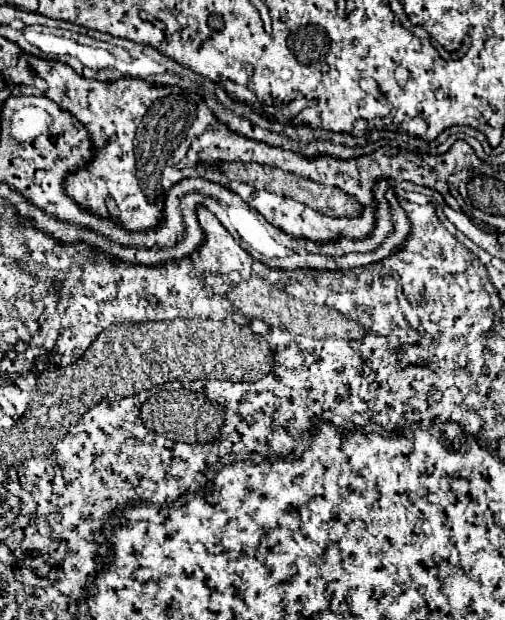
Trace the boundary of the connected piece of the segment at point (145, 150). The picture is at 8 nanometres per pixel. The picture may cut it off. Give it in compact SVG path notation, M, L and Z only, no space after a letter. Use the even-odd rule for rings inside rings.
M32 58L30 64L32 70L48 82L46 96L54 100L62 110L68 110L88 130L92 138L94 156L88 166L72 170L64 178L62 186L66 196L70 196L76 204L84 206L94 216L104 216L106 200L114 200L116 208L120 210L124 230L128 232L146 232L162 224L166 192L174 184L184 178L206 178L240 194L248 206L258 210L272 226L280 228L292 238L306 238L312 242L334 242L338 238L362 240L372 234L376 222L376 206L372 200L374 180L406 180L432 188L436 186L436 178L452 178L452 170L480 170L482 166L482 160L464 140L456 140L454 146L442 156L416 154L384 146L370 156L354 160L336 160L328 156L306 160L282 148L272 148L268 144L260 144L256 140L248 140L230 132L222 122L216 120L216 116L212 116L202 96L194 92L176 86L148 84L134 78L122 78L112 84L88 80L84 76L78 76L70 66L54 60ZM200 160L206 160L208 168L196 168L196 162ZM218 160L272 164L302 178L310 178L326 186L338 186L346 194L360 200L362 212L356 218L328 218L286 196L270 192L244 194L242 182L226 182L226 176L222 176L222 172L210 168L210 162Z

